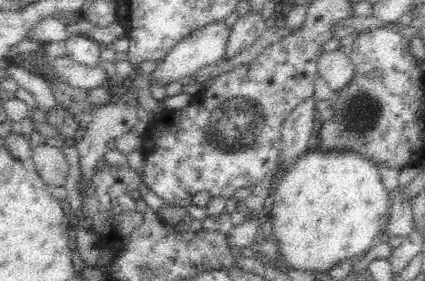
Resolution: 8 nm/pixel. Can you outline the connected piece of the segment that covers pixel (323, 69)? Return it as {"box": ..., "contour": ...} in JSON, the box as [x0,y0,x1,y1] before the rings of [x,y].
{"box":[318,49,355,92],"contour":[[[342,49],[318,56],[318,77],[331,92],[343,89],[355,77],[355,63]]]}

